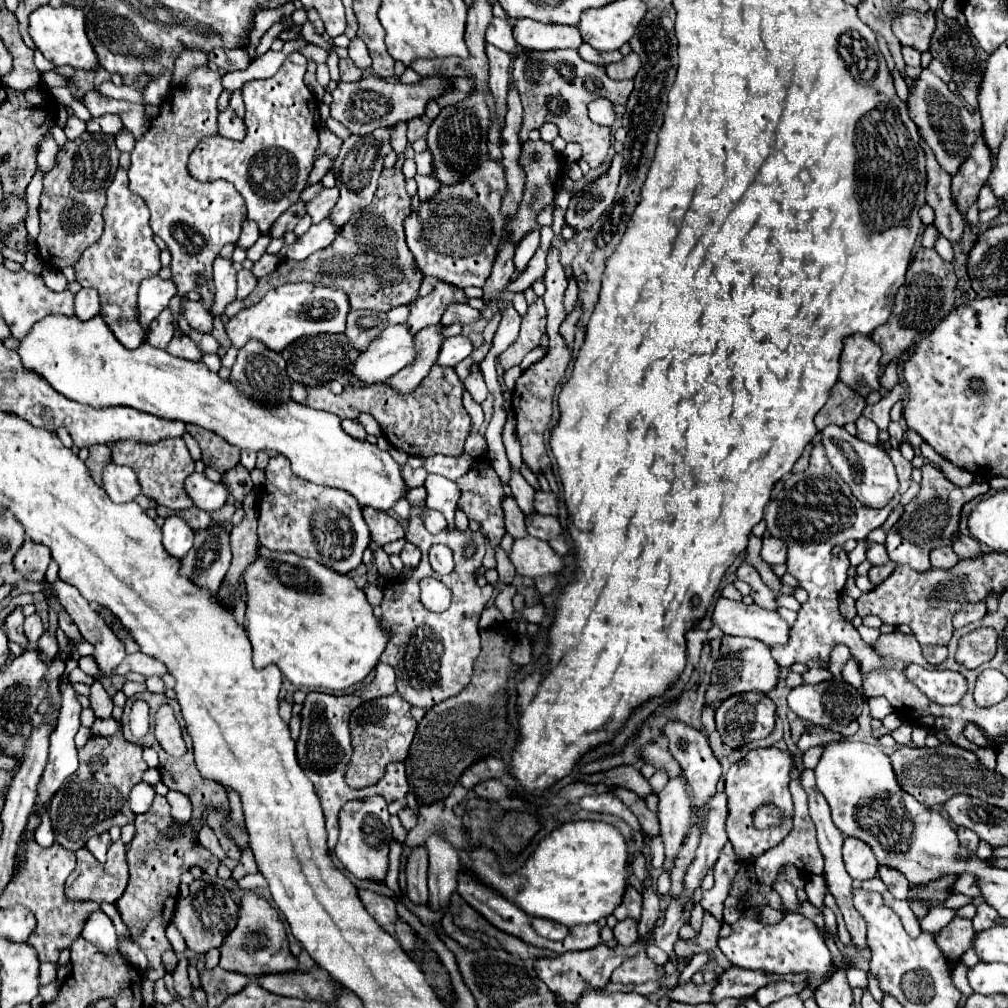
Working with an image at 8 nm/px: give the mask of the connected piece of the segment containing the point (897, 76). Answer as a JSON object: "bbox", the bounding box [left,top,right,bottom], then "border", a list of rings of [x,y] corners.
{"bbox":[893,68,909,105],"border":[[[896,68],[893,71],[893,80],[898,97],[907,105],[909,89],[905,80]]]}

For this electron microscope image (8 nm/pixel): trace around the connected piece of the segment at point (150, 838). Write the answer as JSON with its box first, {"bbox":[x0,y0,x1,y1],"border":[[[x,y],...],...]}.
{"bbox":[115,797,211,981],"border":[[[155,797],[151,809],[135,817],[135,827],[137,827],[137,833],[127,851],[131,879],[129,879],[127,891],[117,901],[115,907],[123,923],[129,927],[133,941],[141,947],[141,951],[149,959],[149,965],[145,969],[147,979],[157,981],[165,975],[161,955],[167,949],[171,949],[171,943],[165,937],[165,927],[171,923],[175,903],[179,899],[179,877],[183,871],[195,865],[201,867],[205,861],[211,859],[211,853],[197,843],[197,837],[193,835],[191,825],[185,825],[183,829],[171,827],[169,803],[165,797]]]}

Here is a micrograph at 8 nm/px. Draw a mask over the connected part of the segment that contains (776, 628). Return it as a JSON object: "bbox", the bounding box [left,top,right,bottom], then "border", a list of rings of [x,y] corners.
{"bbox":[713,597,791,647],"border":[[[723,597],[715,603],[713,623],[719,625],[725,635],[757,639],[767,647],[785,645],[791,633],[791,625],[783,621],[777,611],[767,611],[757,605],[745,605],[743,601],[729,601]]]}

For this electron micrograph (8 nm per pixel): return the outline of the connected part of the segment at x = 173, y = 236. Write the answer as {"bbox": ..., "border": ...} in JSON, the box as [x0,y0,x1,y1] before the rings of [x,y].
{"bbox":[129,65,247,307],"border":[[[207,65],[197,67],[191,71],[177,89],[171,91],[171,95],[159,105],[157,117],[151,119],[149,131],[135,141],[135,149],[131,151],[131,169],[129,169],[129,189],[139,195],[145,205],[151,211],[151,229],[155,235],[159,235],[165,243],[167,249],[171,251],[171,271],[173,271],[173,283],[177,285],[179,295],[185,295],[189,291],[199,291],[201,301],[205,307],[213,305],[215,297],[215,285],[213,285],[213,271],[211,265],[215,261],[215,255],[221,251],[223,245],[227,243],[237,243],[239,233],[241,233],[241,223],[247,217],[245,201],[237,193],[237,189],[227,183],[227,181],[213,181],[213,183],[201,183],[193,179],[187,171],[187,159],[189,153],[195,149],[197,141],[203,139],[205,135],[217,135],[217,99],[223,91],[221,85],[221,75],[213,73]]]}

